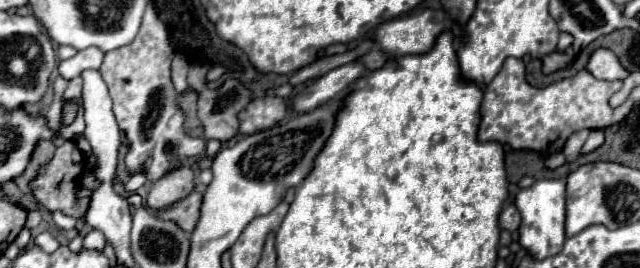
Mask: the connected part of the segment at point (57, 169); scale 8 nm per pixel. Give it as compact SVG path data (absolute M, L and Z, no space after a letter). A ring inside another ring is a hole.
M65 141L61 147L57 147L55 155L51 157L51 161L45 163L39 169L39 175L29 183L31 193L37 199L37 203L41 203L49 211L61 209L63 213L73 215L77 219L85 217L85 209L87 209L89 199L75 201L75 187L77 187L77 177L81 173L81 161L83 161L83 155L81 155L81 151L79 151L79 147L77 147L75 141Z

